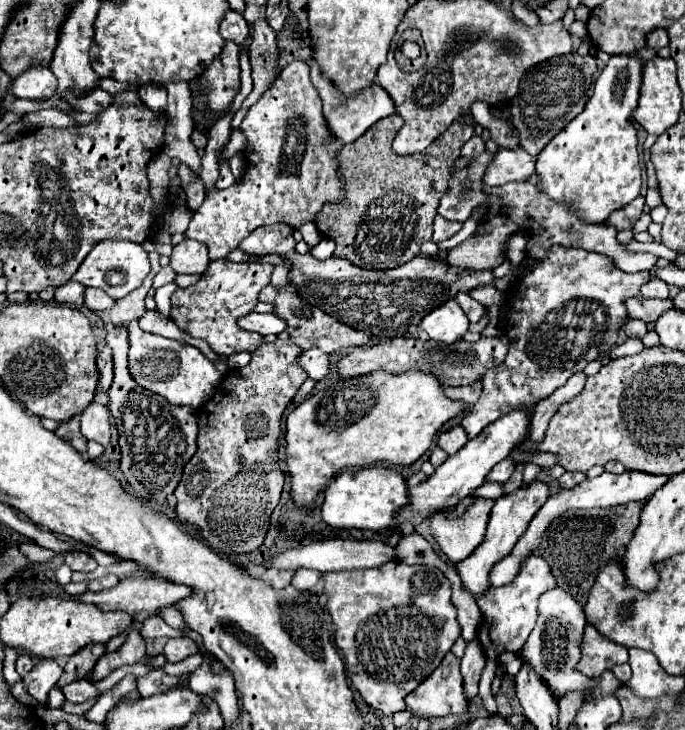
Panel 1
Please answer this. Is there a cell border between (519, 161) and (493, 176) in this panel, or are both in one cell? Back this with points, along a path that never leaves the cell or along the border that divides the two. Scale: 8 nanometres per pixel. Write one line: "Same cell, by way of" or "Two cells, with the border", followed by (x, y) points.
Same cell, by way of (505, 165)

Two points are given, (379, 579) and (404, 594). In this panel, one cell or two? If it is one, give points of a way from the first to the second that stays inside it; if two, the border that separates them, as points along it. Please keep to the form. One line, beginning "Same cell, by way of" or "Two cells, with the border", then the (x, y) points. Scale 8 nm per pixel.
Same cell, by way of (392, 586)

